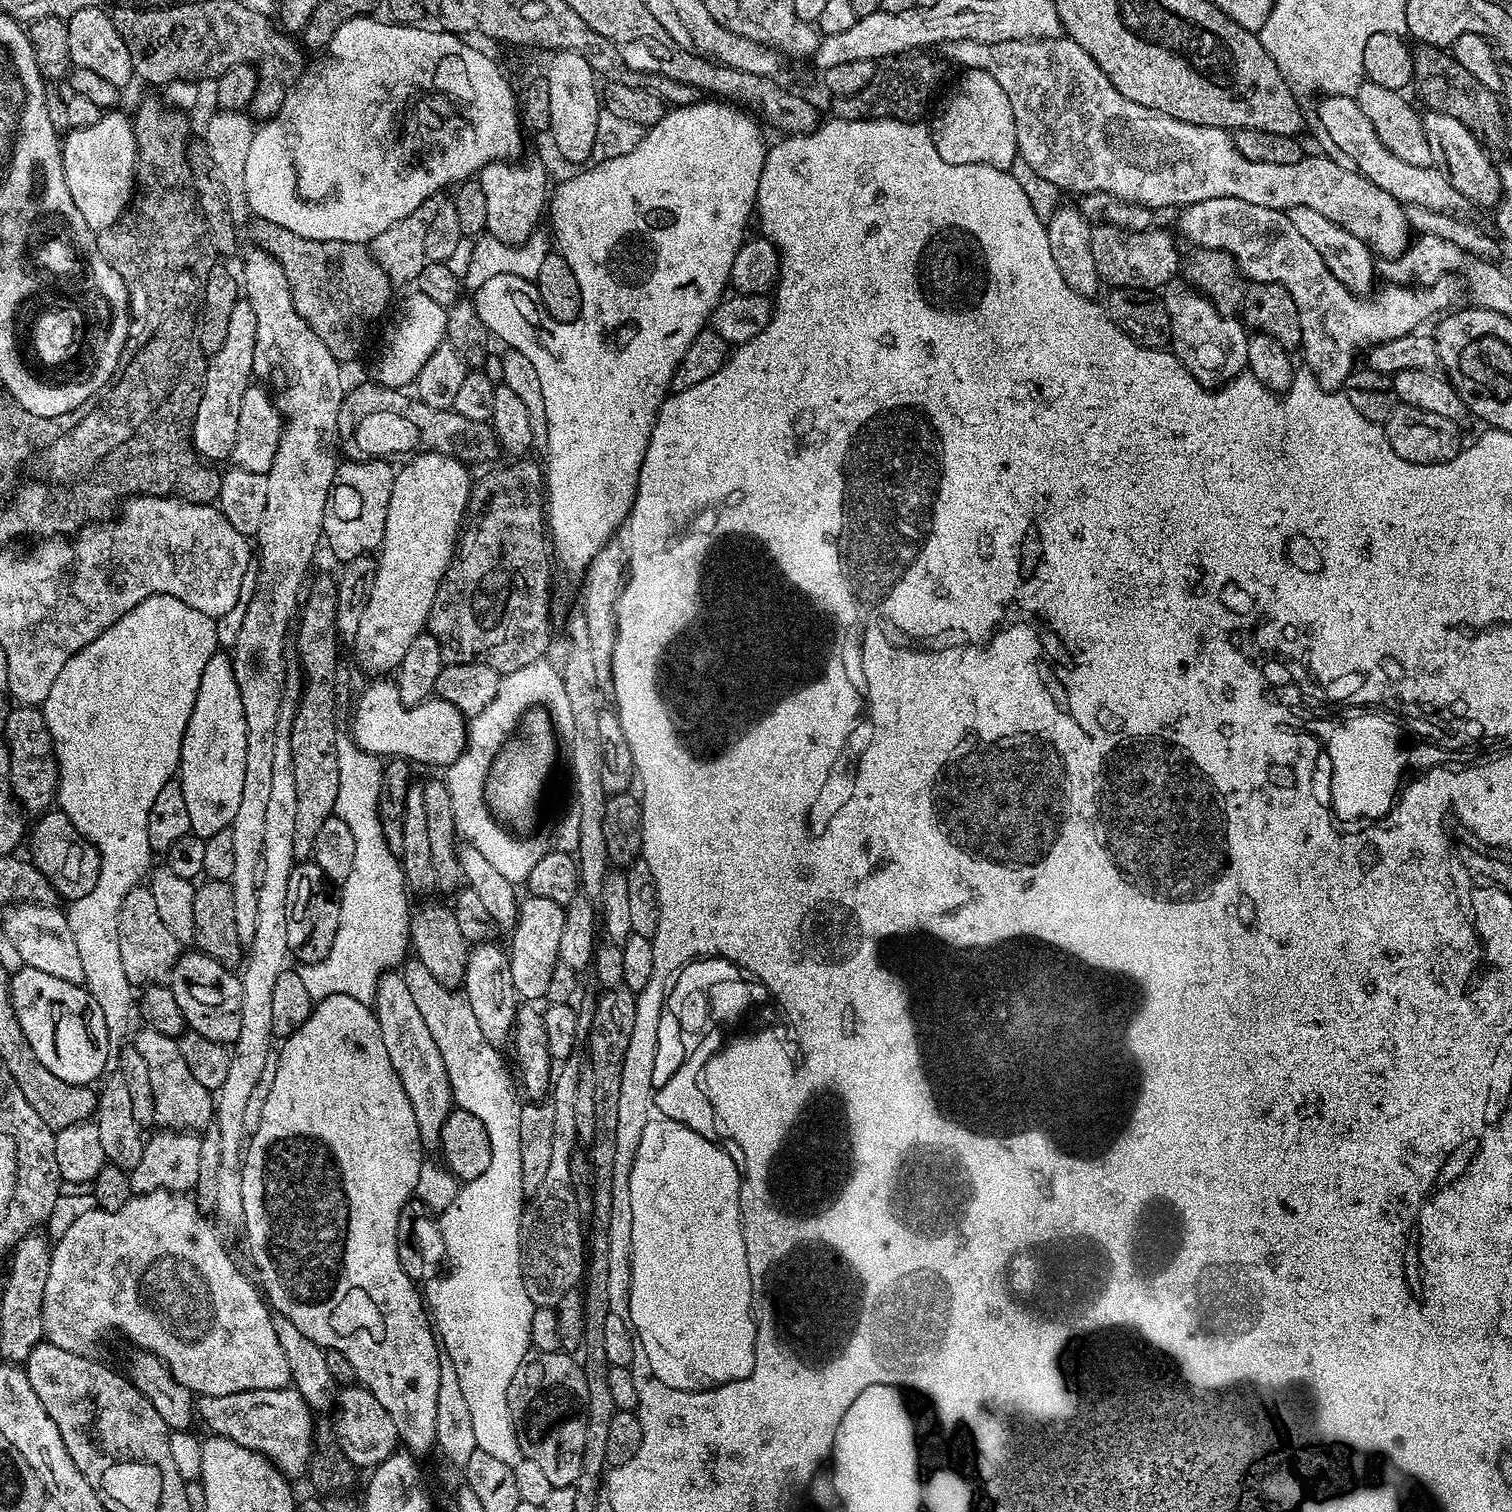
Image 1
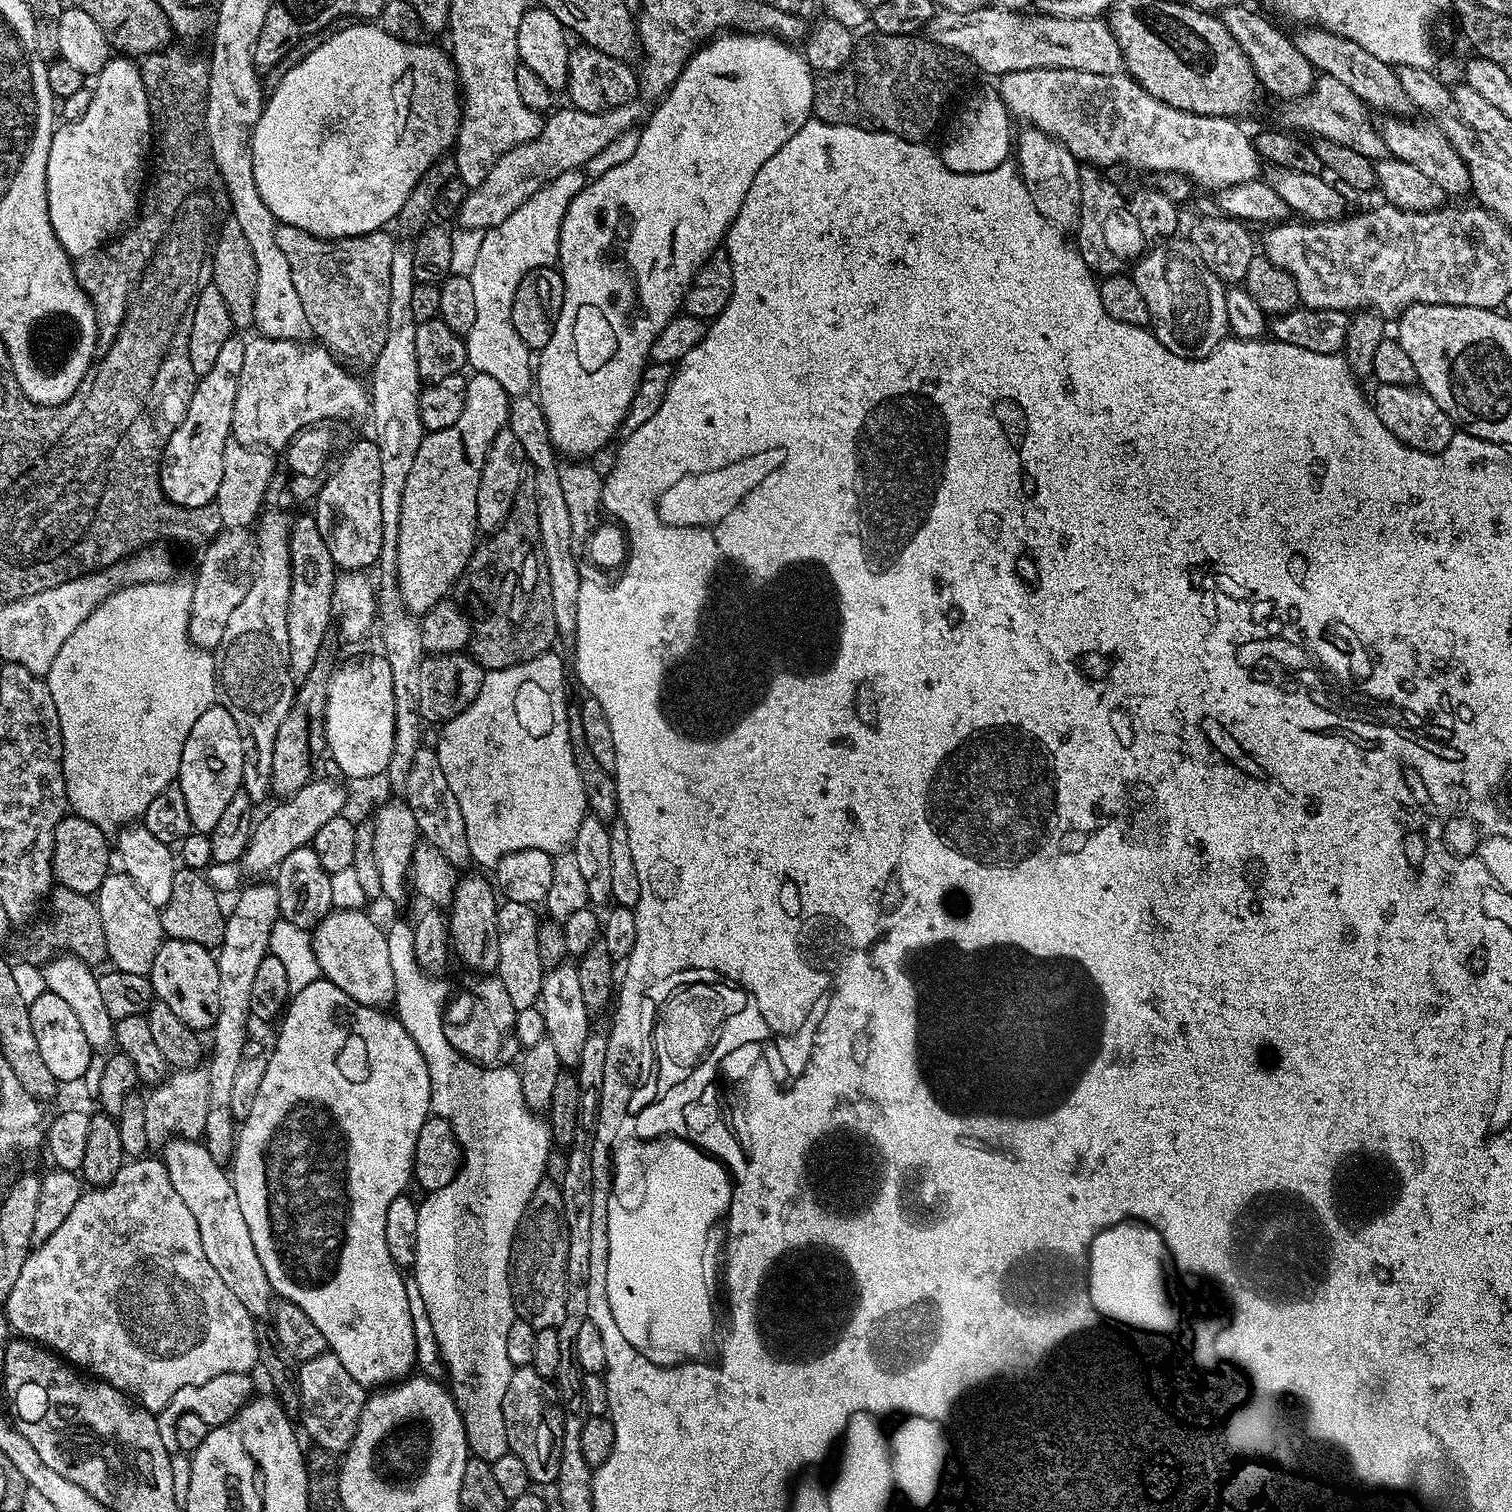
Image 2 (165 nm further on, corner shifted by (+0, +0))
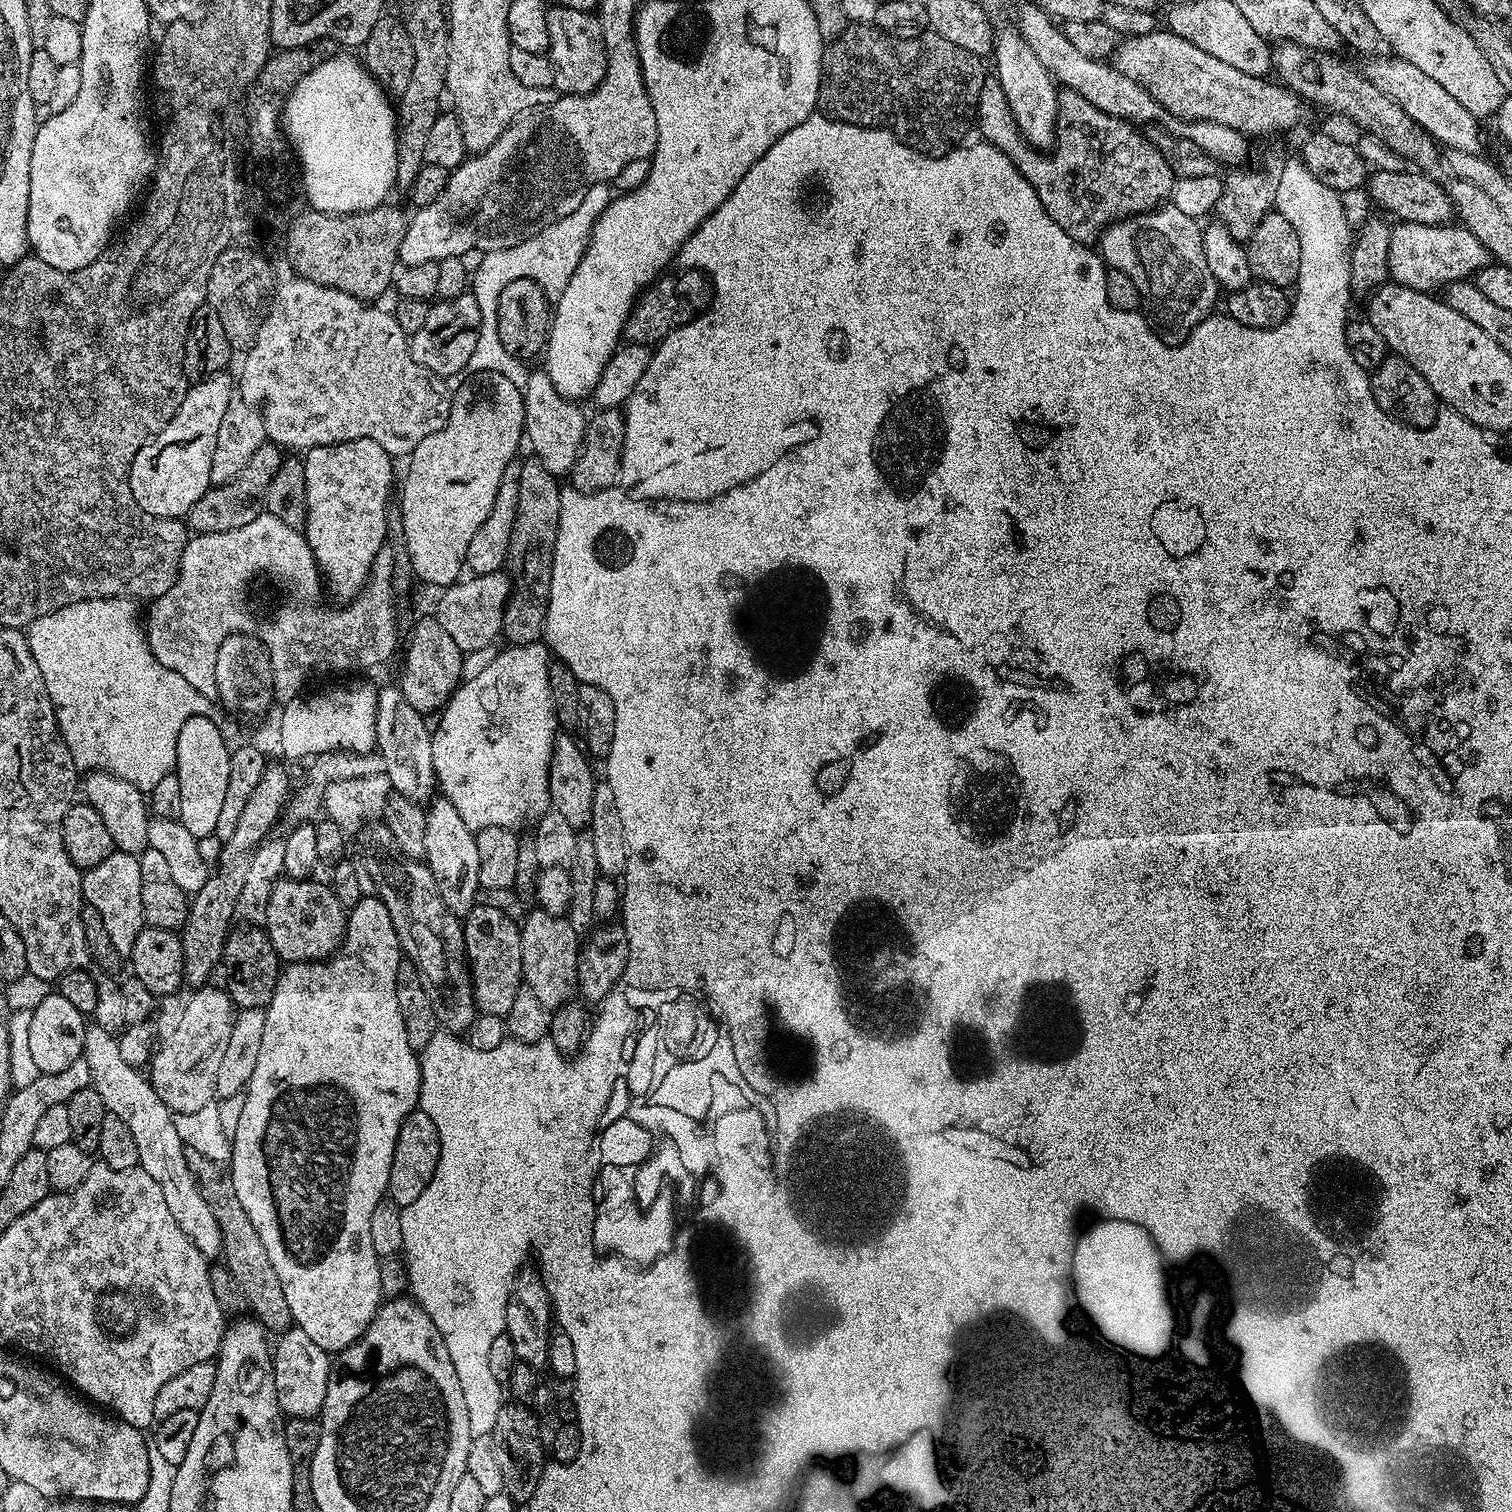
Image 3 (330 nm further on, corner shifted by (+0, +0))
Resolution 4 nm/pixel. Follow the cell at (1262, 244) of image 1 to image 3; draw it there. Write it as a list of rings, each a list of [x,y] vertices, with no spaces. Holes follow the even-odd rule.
[[[1459,223],[1405,224],[1392,228],[1388,275],[1395,283],[1405,284],[1416,292],[1435,293],[1459,280],[1475,277],[1480,269],[1490,263],[1488,248]],[[1437,288],[1437,290],[1435,289]]]

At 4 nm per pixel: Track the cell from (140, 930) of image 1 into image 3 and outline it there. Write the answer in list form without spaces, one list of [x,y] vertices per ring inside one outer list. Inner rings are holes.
[[[113,850],[106,862],[98,862],[98,866],[87,869],[83,877],[85,905],[98,910],[110,933],[110,942],[114,942],[114,950],[118,950],[121,958],[131,957],[134,942],[138,942],[138,934],[146,927],[142,910],[142,870],[139,859],[131,852]]]

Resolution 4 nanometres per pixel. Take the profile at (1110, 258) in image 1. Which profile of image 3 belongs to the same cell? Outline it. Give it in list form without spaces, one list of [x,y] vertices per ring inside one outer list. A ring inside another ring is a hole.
[[[994,78],[985,79],[976,103],[975,119],[978,121],[978,128],[980,124],[981,134],[984,135],[981,137],[1002,150],[1002,154],[1006,154],[1010,162],[1014,162],[1022,178],[1030,182],[1046,214],[1050,214],[1050,218],[1054,218],[1054,222],[1058,222],[1058,226],[1062,226],[1062,230],[1066,230],[1066,234],[1070,234],[1070,238],[1074,238],[1077,244],[1092,246],[1114,221],[1125,220],[1128,216],[1137,216],[1161,207],[1171,197],[1172,187],[1176,185],[1178,178],[1172,173],[1170,162],[1163,151],[1157,145],[1155,148],[1140,133],[1143,131],[1135,123],[1104,113],[1076,92],[1061,91],[1058,99],[1060,105],[1056,115],[1056,142],[1047,154],[1041,154],[1024,141],[1010,114],[1006,94],[1002,94],[1002,86]]]

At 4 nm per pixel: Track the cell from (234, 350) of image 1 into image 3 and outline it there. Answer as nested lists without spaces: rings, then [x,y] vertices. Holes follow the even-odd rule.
[[[227,371],[215,372],[204,380],[195,381],[189,387],[186,398],[182,398],[182,406],[178,406],[178,414],[170,418],[170,422],[155,438],[134,458],[130,466],[130,490],[134,494],[134,502],[146,510],[146,514],[154,514],[162,518],[187,517],[188,511],[206,494],[212,484],[210,478],[210,458],[214,458],[214,442],[218,442],[218,426],[226,415],[226,406],[234,398],[234,380],[228,377]]]

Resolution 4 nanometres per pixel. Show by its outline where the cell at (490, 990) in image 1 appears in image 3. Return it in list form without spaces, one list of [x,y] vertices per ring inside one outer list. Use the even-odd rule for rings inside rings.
[[[436,798],[427,805],[426,811],[426,863],[430,874],[434,874],[434,882],[438,886],[438,894],[442,894],[442,902],[451,912],[467,914],[472,905],[477,903],[482,889],[478,878],[478,842],[476,833],[462,822],[454,804],[443,798]]]

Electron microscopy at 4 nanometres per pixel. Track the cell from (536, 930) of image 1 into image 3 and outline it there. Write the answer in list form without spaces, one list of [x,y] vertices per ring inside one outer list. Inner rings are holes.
[[[477,902],[463,917],[464,955],[472,978],[472,992],[477,1009],[483,1014],[507,1017],[514,998],[524,984],[520,924],[512,921],[496,904]]]

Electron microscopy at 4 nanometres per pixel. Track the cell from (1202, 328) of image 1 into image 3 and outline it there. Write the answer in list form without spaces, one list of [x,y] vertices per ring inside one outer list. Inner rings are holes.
[[[1161,206],[1137,216],[1128,216],[1125,220],[1114,221],[1098,241],[1098,251],[1105,265],[1126,274],[1126,278],[1138,286],[1146,319],[1152,331],[1165,344],[1181,343],[1205,318],[1213,315],[1215,309],[1212,307],[1216,304],[1218,285],[1214,274],[1210,274],[1210,266],[1206,266],[1206,258],[1202,254],[1204,233],[1201,225],[1196,224],[1199,224],[1197,217],[1182,214],[1182,210],[1171,206]]]

